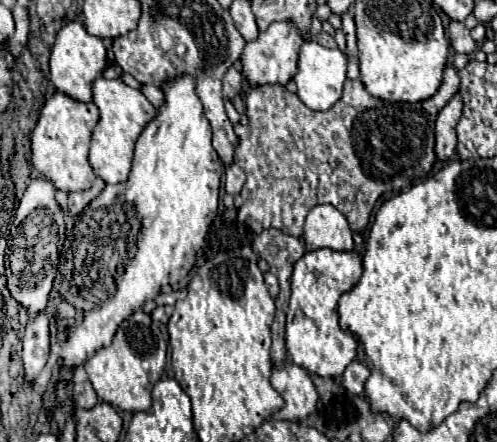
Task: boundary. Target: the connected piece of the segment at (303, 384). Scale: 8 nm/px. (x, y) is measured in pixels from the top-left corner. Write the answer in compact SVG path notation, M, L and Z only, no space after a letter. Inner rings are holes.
M287 362L281 370L273 368L271 384L285 400L285 406L279 412L275 412L273 418L305 420L315 410L315 404L319 398L317 390L315 390L309 374L303 368L295 366L293 362Z

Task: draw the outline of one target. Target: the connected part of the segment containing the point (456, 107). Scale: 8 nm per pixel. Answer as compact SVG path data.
M455 94L447 106L439 112L437 124L435 124L435 154L439 160L451 160L455 158L455 148L457 148L457 132L455 126L461 118L463 110L463 100L459 94Z

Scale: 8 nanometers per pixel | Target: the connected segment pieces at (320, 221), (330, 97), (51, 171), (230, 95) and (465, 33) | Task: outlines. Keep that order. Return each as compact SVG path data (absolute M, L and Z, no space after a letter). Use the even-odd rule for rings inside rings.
M319 204L307 214L303 238L307 250L353 250L353 232L345 216L331 204Z
M307 40L301 46L299 68L297 68L297 74L293 78L297 82L297 96L311 110L329 110L341 98L341 88L345 82L345 70L347 70L347 58L343 56L341 50L337 50L337 48L327 50L321 44Z
M55 92L41 110L37 126L31 132L31 152L33 166L49 178L57 190L73 192L87 190L95 180L95 172L87 160L91 132L99 122L99 108L93 102L79 102L63 92Z
M231 66L229 72L223 78L223 94L225 94L225 98L233 100L241 92L241 86L243 86L243 76Z
M451 22L449 26L449 38L451 38L451 46L455 48L457 54L473 54L477 44L471 38L469 30L463 26L463 22Z

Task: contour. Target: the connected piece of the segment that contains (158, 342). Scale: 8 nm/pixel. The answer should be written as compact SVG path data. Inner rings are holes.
M143 310L133 312L119 328L113 342L95 352L85 362L85 372L97 392L97 396L121 410L149 410L151 408L151 388L163 374L167 356L167 340L161 330L153 326L153 320Z

